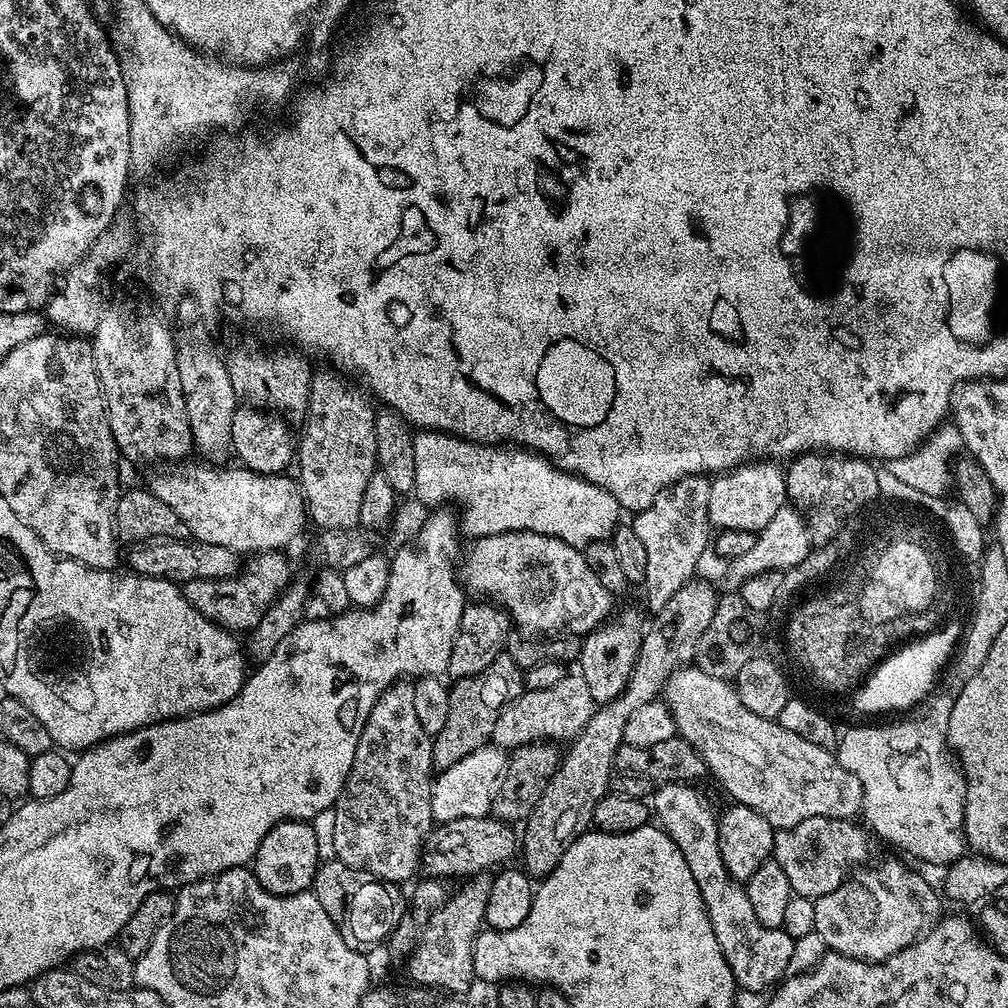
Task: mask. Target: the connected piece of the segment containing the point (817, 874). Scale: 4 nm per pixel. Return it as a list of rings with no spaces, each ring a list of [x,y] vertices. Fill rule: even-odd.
[[[808,818],[798,826],[777,831],[772,859],[778,862],[778,866],[782,866],[797,897],[815,898],[838,890],[838,886],[851,873],[848,871],[867,858],[869,833],[852,823],[856,822],[851,819]]]

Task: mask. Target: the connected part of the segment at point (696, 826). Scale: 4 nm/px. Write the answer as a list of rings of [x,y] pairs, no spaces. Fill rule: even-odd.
[[[687,784],[659,785],[655,789],[656,797],[652,796],[650,800],[655,819],[674,846],[682,850],[682,858],[686,858],[694,882],[698,882],[698,894],[702,894],[714,938],[718,938],[718,946],[722,946],[722,954],[737,985],[746,992],[767,993],[789,975],[788,967],[796,941],[782,928],[762,926],[762,922],[758,922],[754,909],[750,907],[747,887],[733,880],[722,862],[722,852],[718,850],[717,813],[708,809],[707,802],[694,789]]]

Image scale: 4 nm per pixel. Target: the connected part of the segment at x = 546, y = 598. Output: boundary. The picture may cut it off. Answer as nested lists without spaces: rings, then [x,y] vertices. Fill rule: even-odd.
[[[503,532],[493,536],[477,536],[472,544],[463,549],[464,565],[458,568],[465,593],[476,598],[491,598],[499,607],[508,613],[511,623],[525,628],[528,634],[564,634],[583,638],[599,628],[605,620],[613,615],[613,593],[598,582],[598,574],[590,570],[583,551],[573,545],[554,538],[533,532]]]

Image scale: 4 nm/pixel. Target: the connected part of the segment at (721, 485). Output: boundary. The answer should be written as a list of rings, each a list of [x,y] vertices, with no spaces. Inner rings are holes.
[[[749,462],[717,475],[710,486],[709,525],[716,530],[729,528],[759,532],[780,508],[785,507],[788,494],[785,475],[785,469],[776,462]]]

